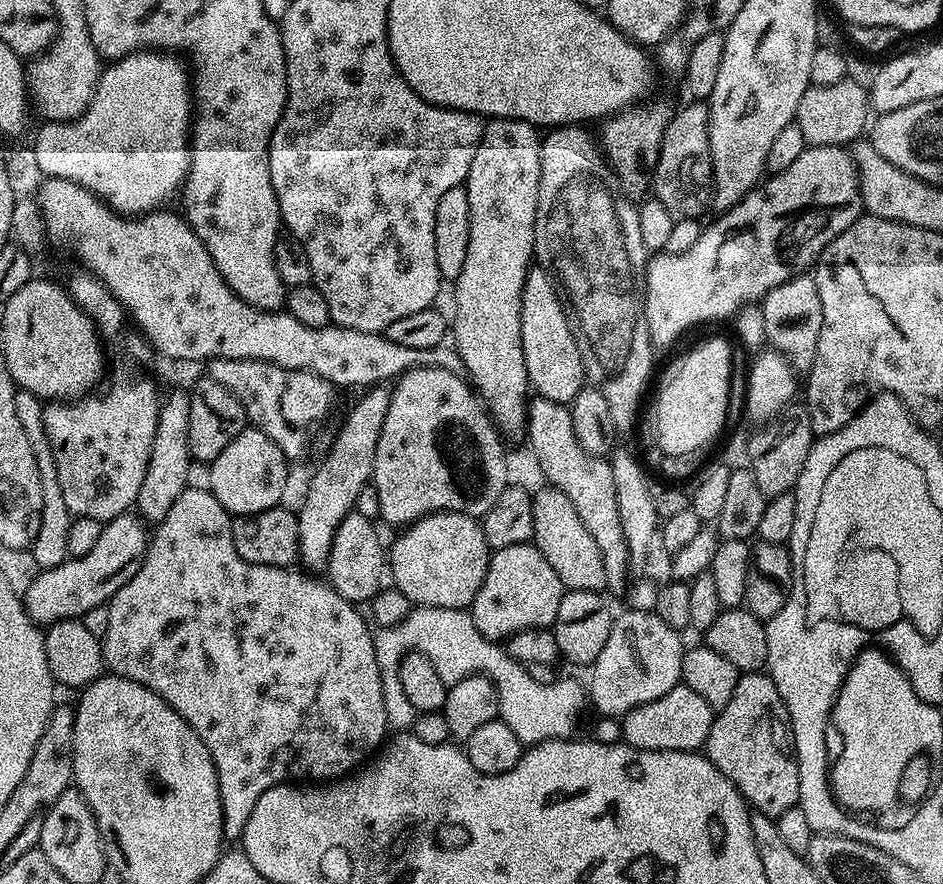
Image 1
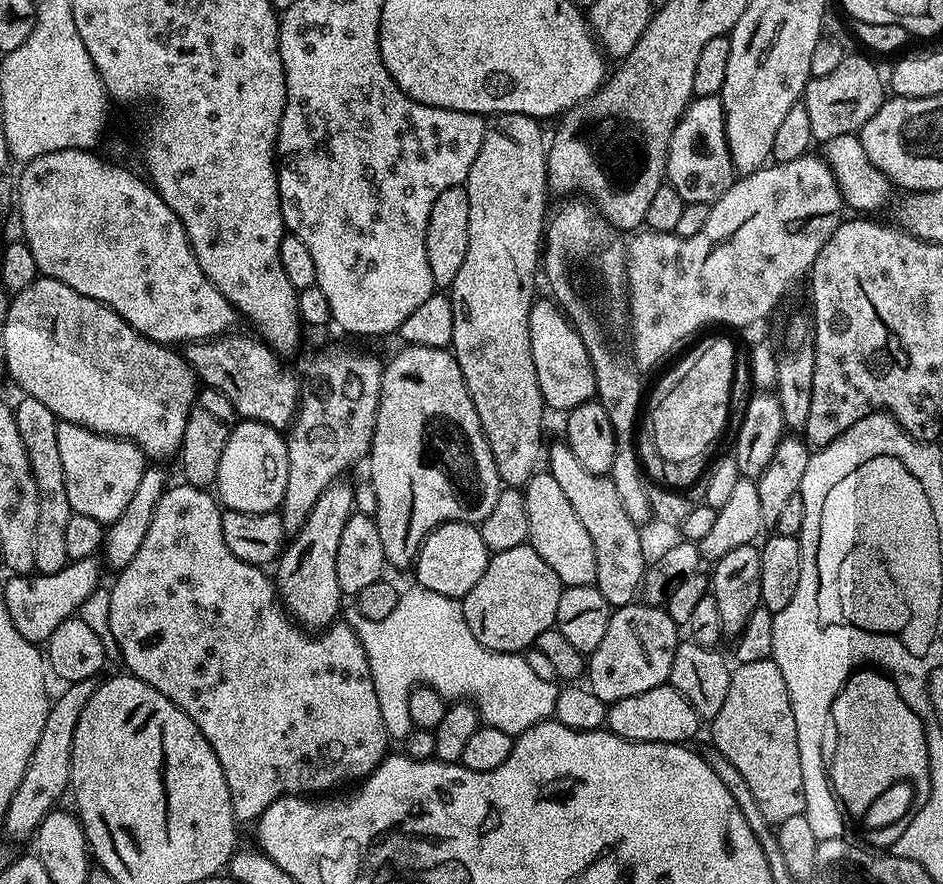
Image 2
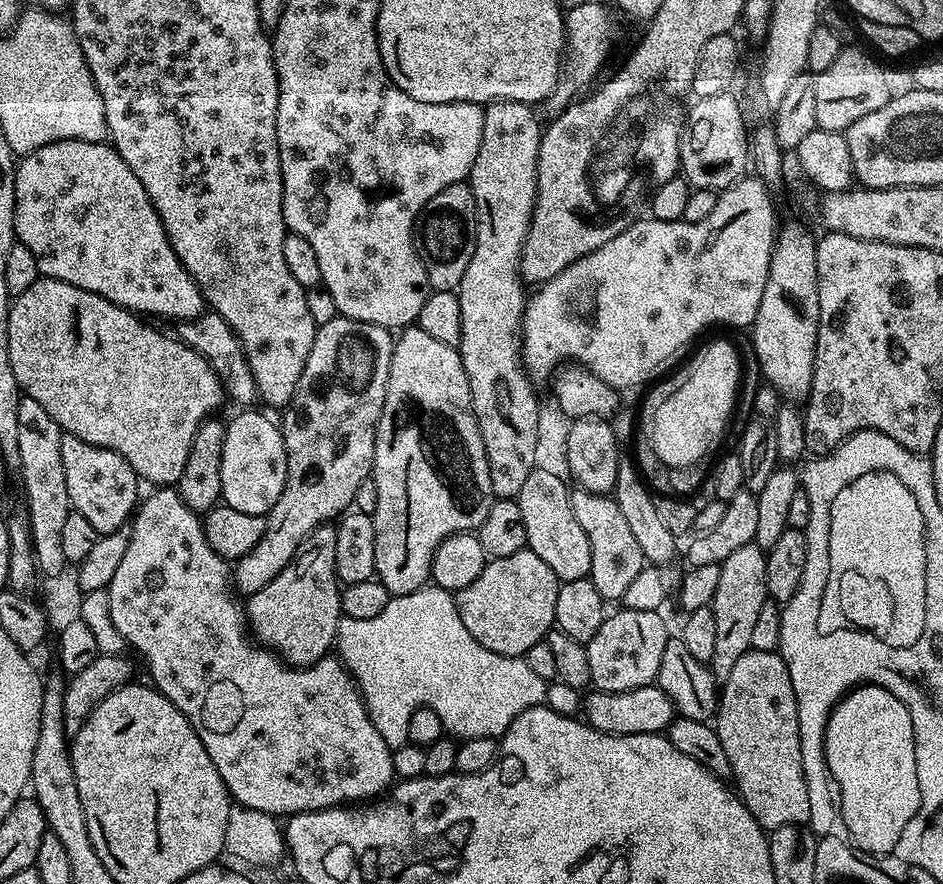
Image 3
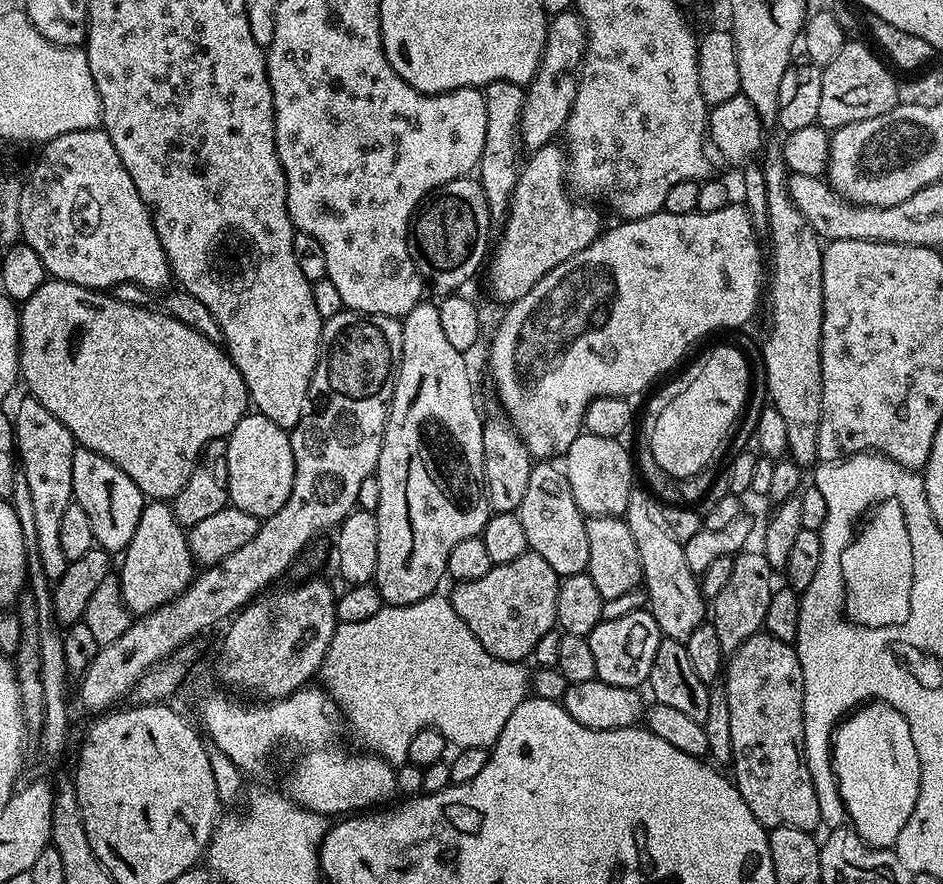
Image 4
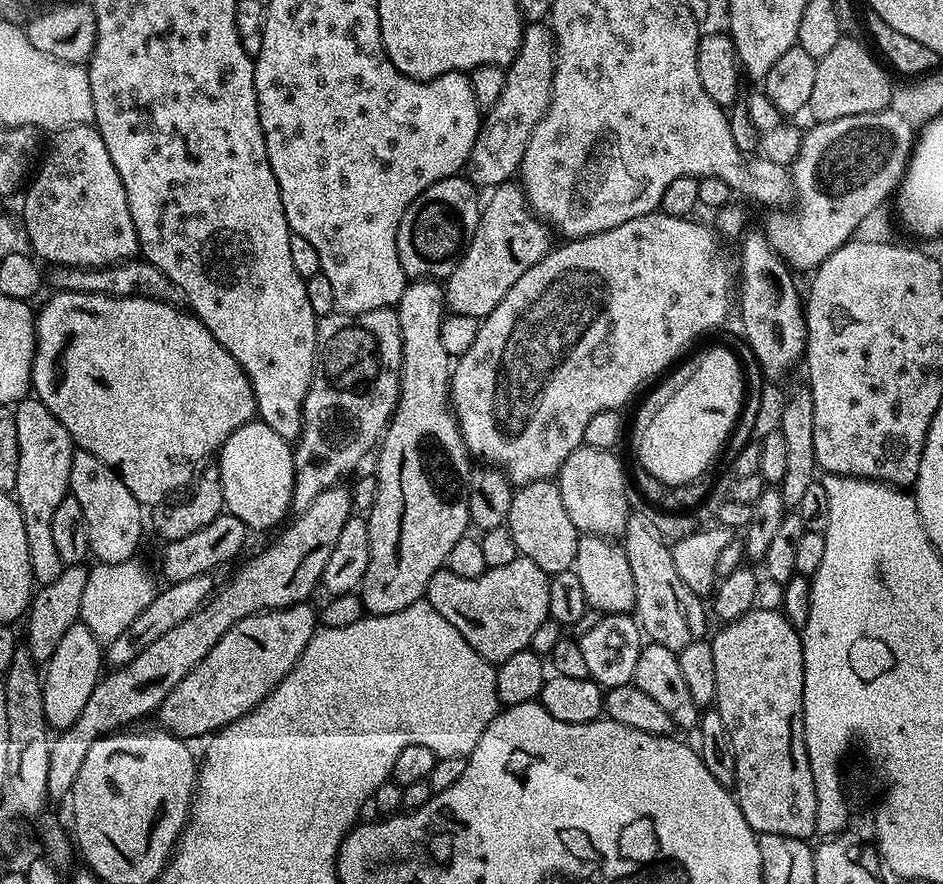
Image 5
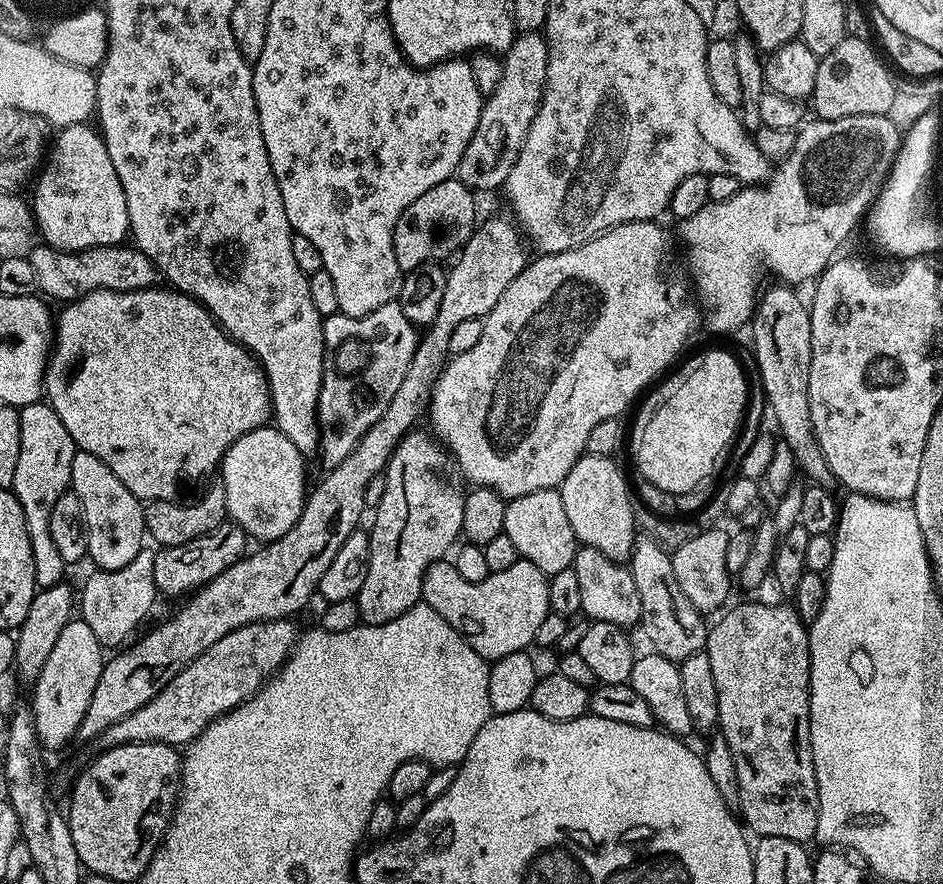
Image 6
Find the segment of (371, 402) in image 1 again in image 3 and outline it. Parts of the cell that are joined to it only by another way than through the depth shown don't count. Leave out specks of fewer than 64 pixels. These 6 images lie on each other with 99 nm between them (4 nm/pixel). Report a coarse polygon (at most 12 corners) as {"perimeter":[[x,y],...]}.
{"perimeter":[[326,523],[246,600],[250,632],[293,668],[333,651],[341,618]]}

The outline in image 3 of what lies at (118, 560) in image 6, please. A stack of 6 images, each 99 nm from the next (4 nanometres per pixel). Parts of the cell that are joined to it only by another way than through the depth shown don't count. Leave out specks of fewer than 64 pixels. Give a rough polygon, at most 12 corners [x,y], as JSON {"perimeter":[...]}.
{"perimeter":[[62,435],[73,509],[117,532],[138,504],[122,454]]}

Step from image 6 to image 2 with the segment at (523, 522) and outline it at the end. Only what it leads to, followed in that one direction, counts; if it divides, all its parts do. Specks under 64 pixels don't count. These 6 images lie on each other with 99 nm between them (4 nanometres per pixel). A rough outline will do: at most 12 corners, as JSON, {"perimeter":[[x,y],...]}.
{"perimeter":[[558,481],[522,491],[527,543],[565,588],[595,585],[594,542]]}

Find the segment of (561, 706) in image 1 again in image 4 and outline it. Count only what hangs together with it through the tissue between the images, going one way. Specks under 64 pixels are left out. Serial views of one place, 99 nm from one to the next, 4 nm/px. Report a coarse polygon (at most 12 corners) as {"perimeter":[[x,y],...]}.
{"perimeter":[[447,595],[337,623],[318,680],[363,747],[491,749],[530,692]]}

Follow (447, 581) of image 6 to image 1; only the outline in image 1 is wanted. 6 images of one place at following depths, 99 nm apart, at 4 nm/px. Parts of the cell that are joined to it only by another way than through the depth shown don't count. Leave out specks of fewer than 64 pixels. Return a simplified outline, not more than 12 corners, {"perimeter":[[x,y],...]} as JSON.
{"perimeter":[[535,543],[498,548],[470,609],[487,640],[551,628],[565,591]]}

